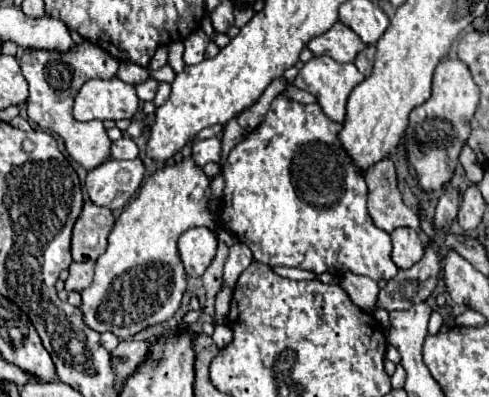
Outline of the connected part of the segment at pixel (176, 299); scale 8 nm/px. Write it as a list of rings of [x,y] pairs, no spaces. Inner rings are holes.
[[[184,158],[180,164],[166,166],[152,174],[140,188],[140,194],[122,210],[118,216],[110,236],[108,236],[108,246],[104,254],[96,260],[96,274],[92,286],[80,292],[82,296],[82,318],[84,324],[96,332],[112,332],[120,340],[126,340],[128,336],[134,336],[136,332],[160,324],[168,320],[180,306],[182,294],[186,290],[186,272],[180,262],[176,242],[186,232],[188,228],[194,226],[206,226],[206,228],[216,228],[214,216],[207,210],[210,188],[210,180],[194,164],[192,158]]]

